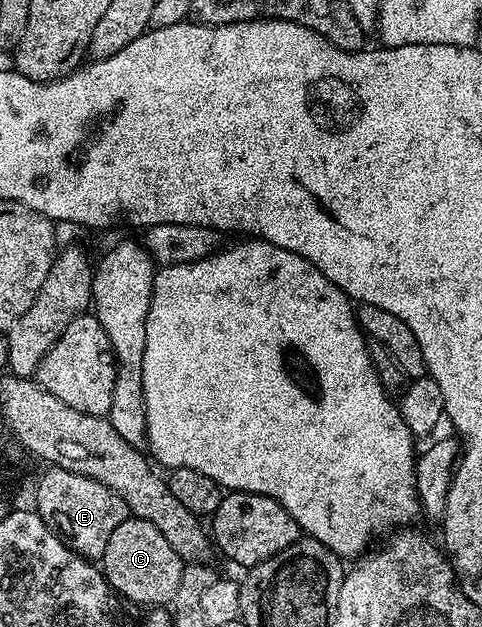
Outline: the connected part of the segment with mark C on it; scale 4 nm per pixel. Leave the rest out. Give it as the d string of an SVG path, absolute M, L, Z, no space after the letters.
M130 516L116 527L100 560L111 590L117 596L120 594L132 603L147 607L164 607L173 602L185 564L160 529L138 516Z

